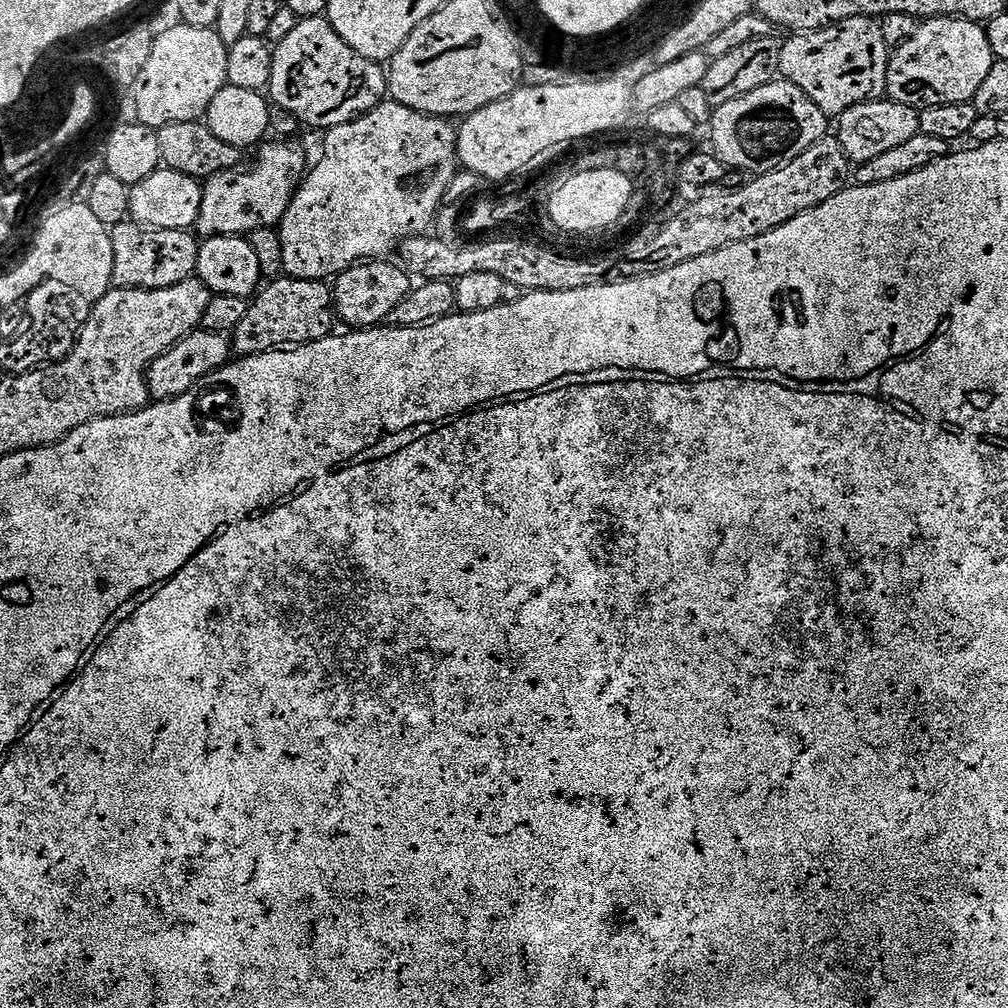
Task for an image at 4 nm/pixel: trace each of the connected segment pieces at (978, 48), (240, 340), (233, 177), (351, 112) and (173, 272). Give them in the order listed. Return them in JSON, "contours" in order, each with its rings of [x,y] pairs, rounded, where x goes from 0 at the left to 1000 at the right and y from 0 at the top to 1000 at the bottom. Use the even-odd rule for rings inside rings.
{"contours":[[[[926,16],[918,19],[902,40],[888,45],[881,61],[880,94],[886,99],[910,101],[917,99],[921,103],[938,103],[938,101],[967,100],[978,73],[982,73],[986,57],[979,27],[973,21],[961,20],[954,16]]],[[[281,277],[272,279],[266,287],[263,285],[245,303],[243,313],[234,322],[234,334],[231,335],[230,341],[238,348],[239,354],[268,349],[275,343],[305,341],[308,337],[326,332],[327,325],[320,321],[320,317],[321,309],[330,305],[330,291],[326,287],[324,290],[322,283],[313,278]]],[[[274,137],[271,138],[271,143],[259,142],[256,147],[258,152],[255,153],[250,167],[244,168],[243,171],[219,169],[213,171],[211,175],[205,176],[201,180],[200,208],[192,223],[193,229],[198,229],[200,232],[198,234],[205,236],[219,232],[250,232],[246,230],[252,229],[253,226],[266,226],[269,222],[270,225],[277,223],[308,163],[308,158],[306,159],[305,153],[302,152],[301,145],[295,139],[294,137]]],[[[320,15],[298,18],[292,30],[282,40],[273,45],[270,53],[269,98],[285,111],[291,111],[303,124],[314,123],[324,129],[342,123],[347,118],[361,114],[382,98],[387,87],[387,79],[376,63],[364,60],[346,46],[329,28],[328,22]]],[[[122,218],[111,227],[111,243],[113,244],[112,281],[116,285],[160,286],[163,283],[179,281],[193,269],[197,241],[182,231],[181,250],[159,250],[161,242],[169,245],[174,234],[170,229],[162,229],[160,233],[151,226],[132,218]],[[161,234],[161,240],[158,236]]]]}

